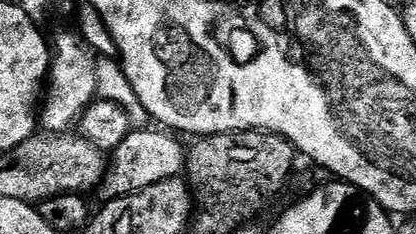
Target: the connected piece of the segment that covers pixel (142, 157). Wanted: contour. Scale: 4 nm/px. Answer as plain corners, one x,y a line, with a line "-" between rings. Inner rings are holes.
157,127
133,129
111,153
105,178
99,189
103,193
102,198
113,200
126,197
143,191
143,187
155,187
155,183
163,183
163,179
182,176
187,169
187,149
176,139
178,140
172,132
162,131

